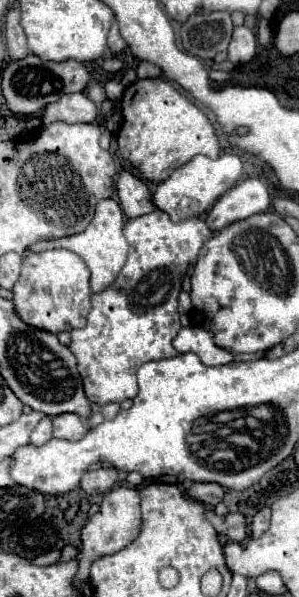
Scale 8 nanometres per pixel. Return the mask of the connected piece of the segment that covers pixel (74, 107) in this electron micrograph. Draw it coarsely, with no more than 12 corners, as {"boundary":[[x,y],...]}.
{"boundary":[[64,94],[44,110],[52,122],[90,124],[98,106],[84,94]]}

